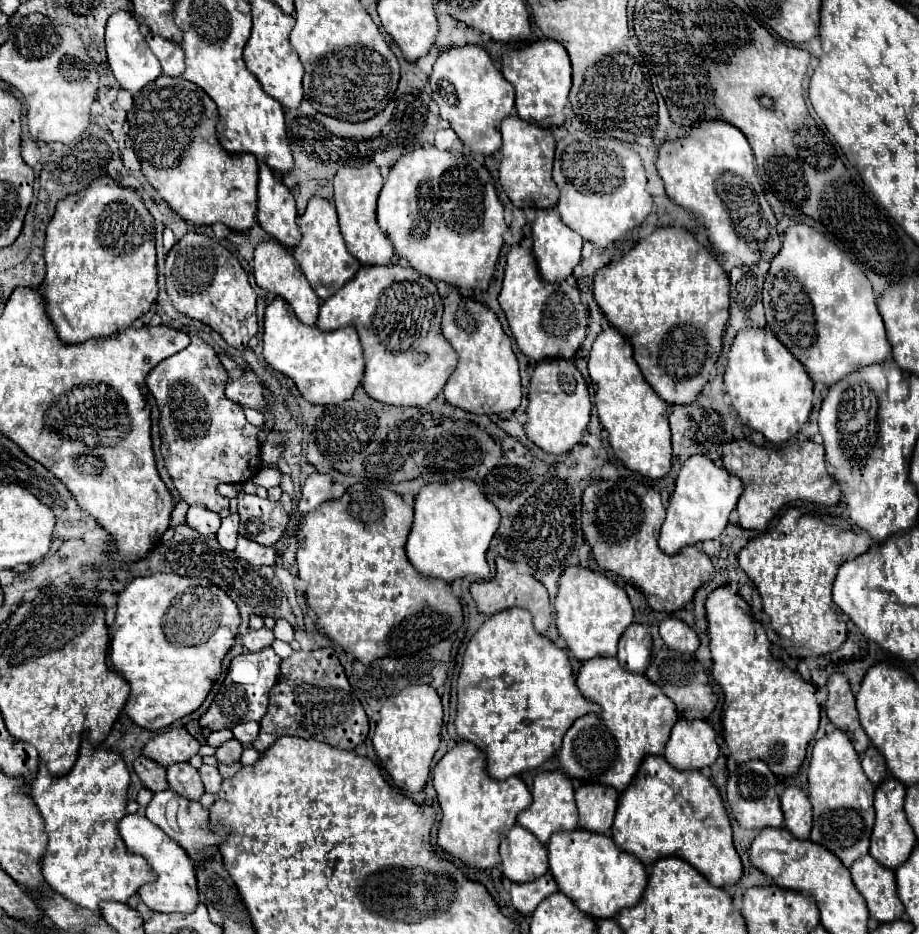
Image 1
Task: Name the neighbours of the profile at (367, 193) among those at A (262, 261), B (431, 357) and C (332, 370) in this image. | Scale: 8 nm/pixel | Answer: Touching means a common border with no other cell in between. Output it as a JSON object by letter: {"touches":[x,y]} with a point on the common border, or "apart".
{"A":"apart","B":{"touches":[376,266]},"C":"apart"}

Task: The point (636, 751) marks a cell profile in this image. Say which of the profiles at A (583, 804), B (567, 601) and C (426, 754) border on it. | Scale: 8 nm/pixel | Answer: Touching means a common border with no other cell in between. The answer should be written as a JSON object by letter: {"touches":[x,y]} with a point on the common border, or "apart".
{"A":{"touches":[602,786]},"B":{"touches":[598,657]},"C":"apart"}

